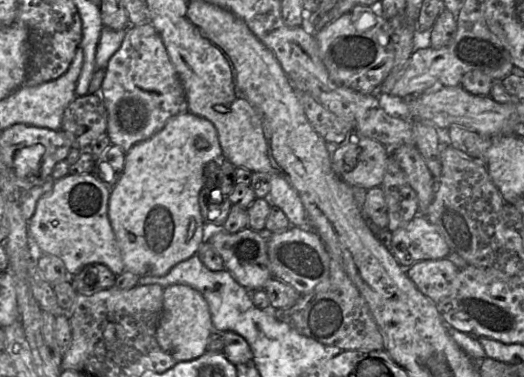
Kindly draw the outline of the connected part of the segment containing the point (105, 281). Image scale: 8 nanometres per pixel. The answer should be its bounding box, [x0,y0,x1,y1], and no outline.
[70,264,116,295]

